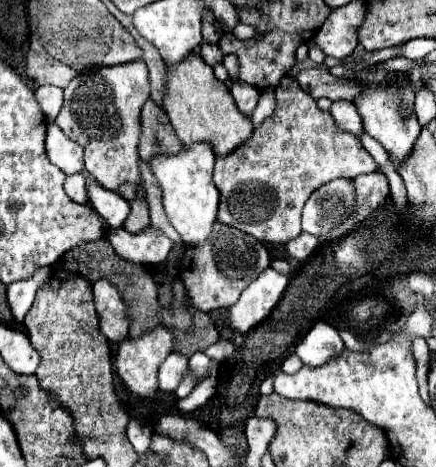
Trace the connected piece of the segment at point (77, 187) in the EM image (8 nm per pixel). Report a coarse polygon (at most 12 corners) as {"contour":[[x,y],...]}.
{"contour":[[81,173],[65,177],[65,193],[75,203],[87,203]]}

